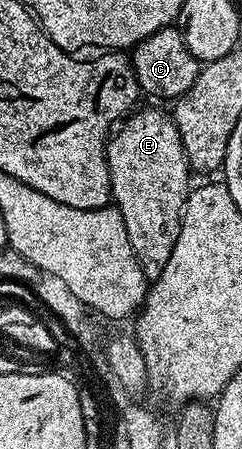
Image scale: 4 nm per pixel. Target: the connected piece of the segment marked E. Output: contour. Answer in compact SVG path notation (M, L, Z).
M156 109L138 112L133 112L127 121L119 126L119 129L109 138L105 151L111 179L111 200L123 215L127 237L130 238L131 248L134 249L136 260L143 269L145 279L154 281L166 267L166 261L170 259L174 243L181 231L184 205L192 185L190 181L192 170L186 157L185 147L182 145L181 134L178 133L176 123L171 116L167 112L162 113Z

